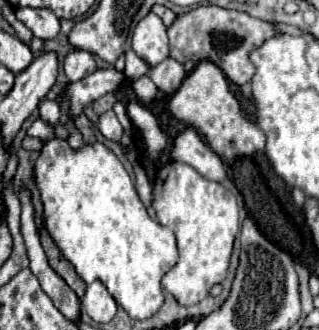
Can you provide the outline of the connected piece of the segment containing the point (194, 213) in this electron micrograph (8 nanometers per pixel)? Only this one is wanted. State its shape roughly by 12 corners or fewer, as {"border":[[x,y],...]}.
{"border":[[184,162],[154,182],[178,240],[162,288],[198,304],[228,274],[236,198]]}

